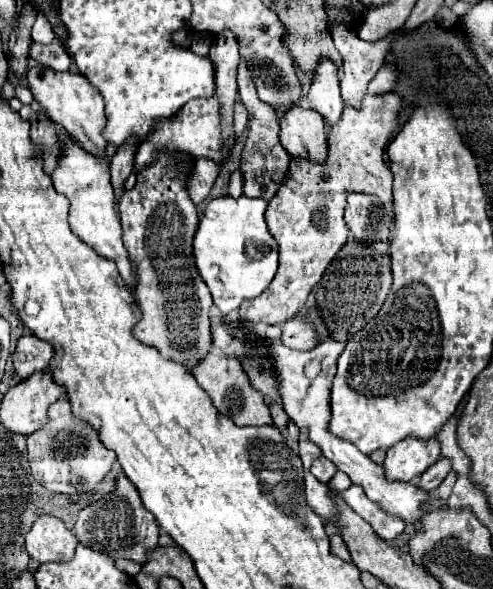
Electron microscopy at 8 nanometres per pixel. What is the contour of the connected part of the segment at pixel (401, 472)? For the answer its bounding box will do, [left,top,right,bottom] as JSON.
[384,440,438,482]

